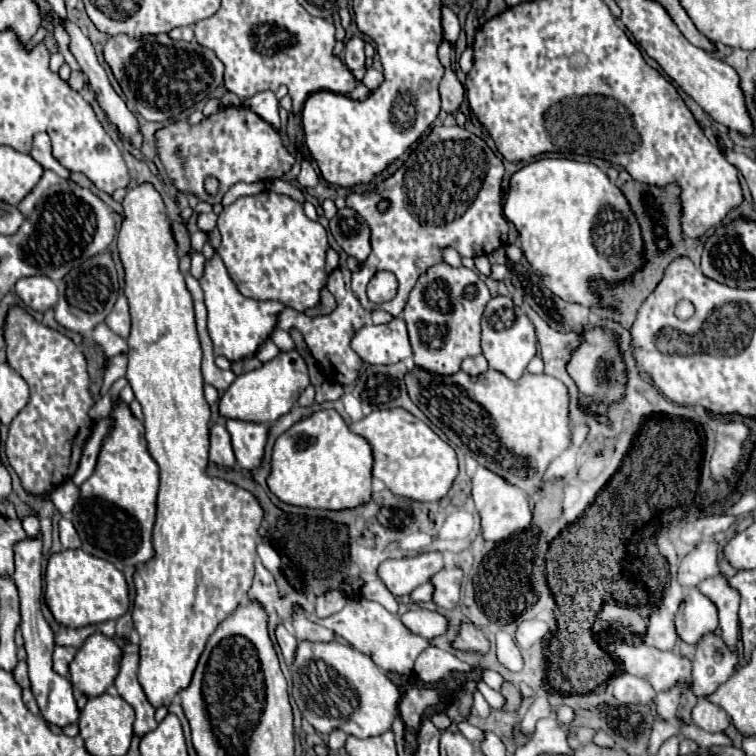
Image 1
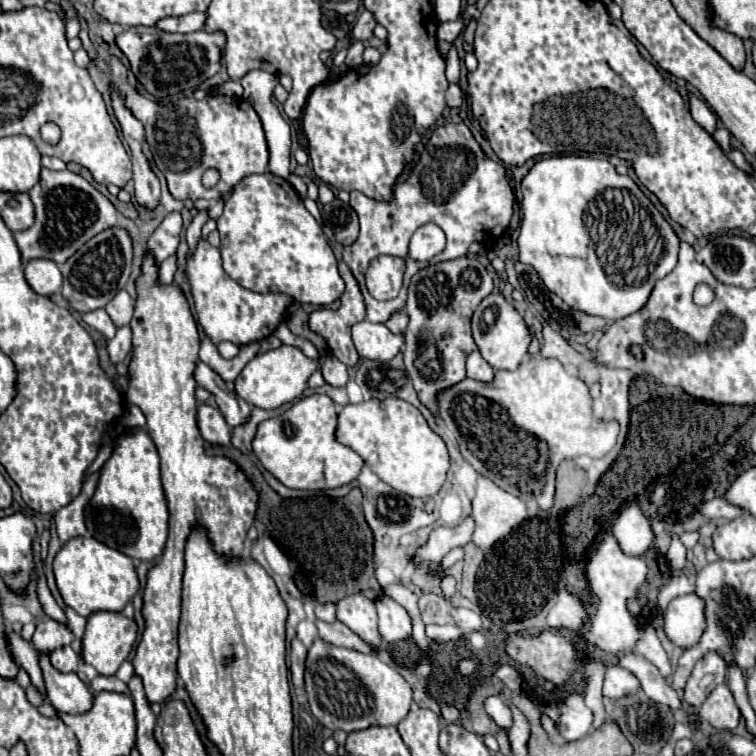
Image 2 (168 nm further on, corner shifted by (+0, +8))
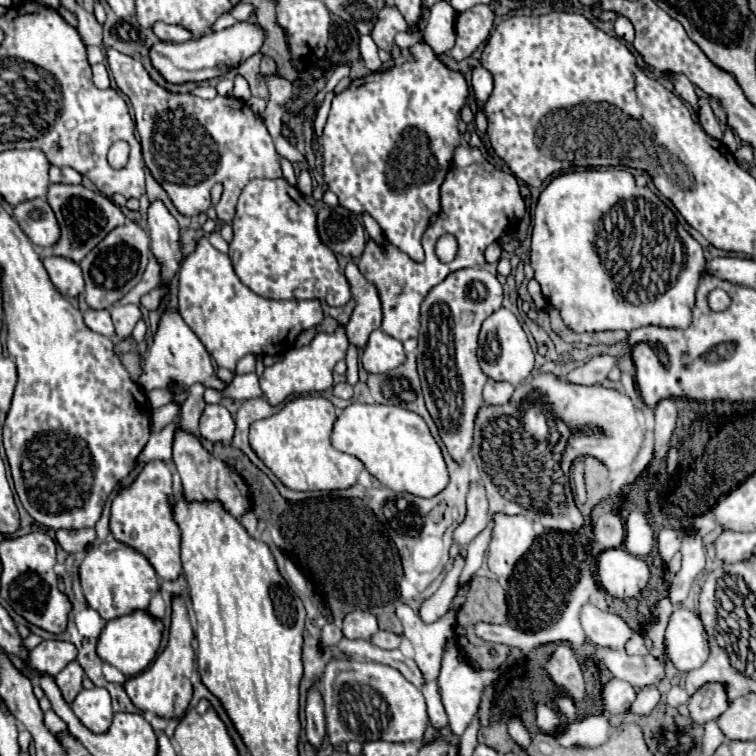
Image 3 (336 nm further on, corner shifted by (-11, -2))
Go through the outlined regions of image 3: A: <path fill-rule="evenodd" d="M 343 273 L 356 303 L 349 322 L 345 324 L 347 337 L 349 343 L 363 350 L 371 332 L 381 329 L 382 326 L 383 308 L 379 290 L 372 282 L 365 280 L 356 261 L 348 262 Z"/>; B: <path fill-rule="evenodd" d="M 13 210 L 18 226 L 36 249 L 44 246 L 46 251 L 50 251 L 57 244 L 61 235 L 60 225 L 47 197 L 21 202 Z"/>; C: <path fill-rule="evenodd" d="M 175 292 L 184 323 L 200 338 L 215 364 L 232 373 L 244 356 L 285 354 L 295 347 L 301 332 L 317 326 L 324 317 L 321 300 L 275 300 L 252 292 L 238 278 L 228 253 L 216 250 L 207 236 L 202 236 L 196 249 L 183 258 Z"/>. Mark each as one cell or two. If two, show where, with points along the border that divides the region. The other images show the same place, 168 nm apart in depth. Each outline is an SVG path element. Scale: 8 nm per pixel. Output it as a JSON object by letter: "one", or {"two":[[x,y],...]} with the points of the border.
{"A":"one","B":"one","C":"one"}

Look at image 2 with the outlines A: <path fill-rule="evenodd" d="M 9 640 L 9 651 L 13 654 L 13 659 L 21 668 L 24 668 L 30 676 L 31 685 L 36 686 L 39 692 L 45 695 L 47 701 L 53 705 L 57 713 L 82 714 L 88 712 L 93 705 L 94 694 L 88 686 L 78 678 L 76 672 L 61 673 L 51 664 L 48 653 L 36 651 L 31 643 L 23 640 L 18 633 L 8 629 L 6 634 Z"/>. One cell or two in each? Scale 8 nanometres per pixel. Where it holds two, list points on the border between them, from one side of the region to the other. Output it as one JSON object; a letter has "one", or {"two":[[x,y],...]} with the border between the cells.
{"A":{"two":[[37,651],[36,654],[45,695]]}}

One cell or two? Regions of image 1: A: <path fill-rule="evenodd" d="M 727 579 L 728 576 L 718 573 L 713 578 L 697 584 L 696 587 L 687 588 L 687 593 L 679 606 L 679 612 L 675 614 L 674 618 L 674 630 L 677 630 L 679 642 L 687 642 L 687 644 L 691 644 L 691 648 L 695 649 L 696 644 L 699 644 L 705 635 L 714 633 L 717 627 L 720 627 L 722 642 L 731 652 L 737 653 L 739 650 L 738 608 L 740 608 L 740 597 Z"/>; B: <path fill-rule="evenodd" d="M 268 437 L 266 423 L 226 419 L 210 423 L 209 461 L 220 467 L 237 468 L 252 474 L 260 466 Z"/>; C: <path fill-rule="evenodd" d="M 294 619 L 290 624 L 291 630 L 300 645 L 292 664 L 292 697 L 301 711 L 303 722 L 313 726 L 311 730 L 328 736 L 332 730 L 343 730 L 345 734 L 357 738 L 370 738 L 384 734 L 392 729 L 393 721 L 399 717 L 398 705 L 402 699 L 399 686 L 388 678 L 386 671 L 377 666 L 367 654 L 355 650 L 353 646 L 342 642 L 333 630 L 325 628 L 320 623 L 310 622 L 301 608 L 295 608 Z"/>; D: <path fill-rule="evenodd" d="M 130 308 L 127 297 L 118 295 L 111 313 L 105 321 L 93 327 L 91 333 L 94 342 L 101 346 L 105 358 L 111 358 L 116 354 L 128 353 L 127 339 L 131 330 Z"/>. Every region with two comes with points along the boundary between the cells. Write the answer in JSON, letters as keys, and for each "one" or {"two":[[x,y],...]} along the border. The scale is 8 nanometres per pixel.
{"A":{"two":[[696,586],[716,607],[719,626]]},"B":{"two":[[224,421],[231,443],[237,465]]},"C":{"two":[[338,640],[326,642],[300,641]]},"D":{"two":[[105,321],[110,329],[126,340]]}}

